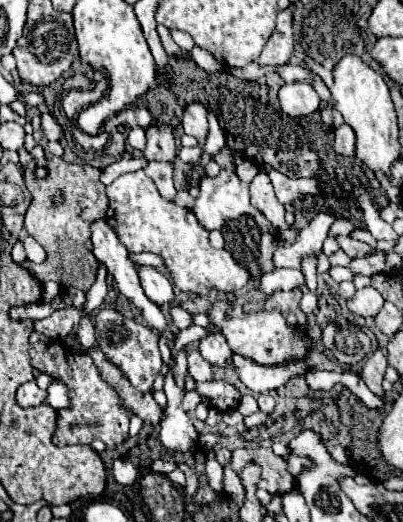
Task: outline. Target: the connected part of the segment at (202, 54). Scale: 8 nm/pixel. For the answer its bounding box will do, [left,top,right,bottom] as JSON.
[190,47,224,73]

